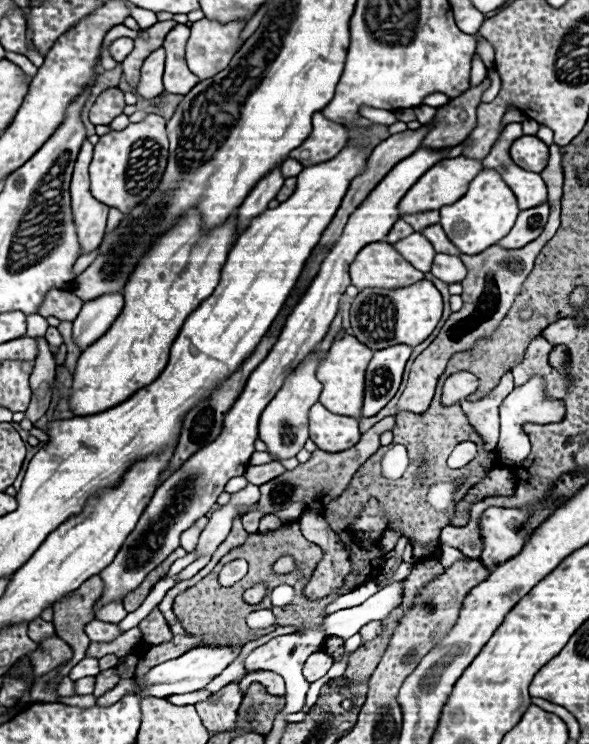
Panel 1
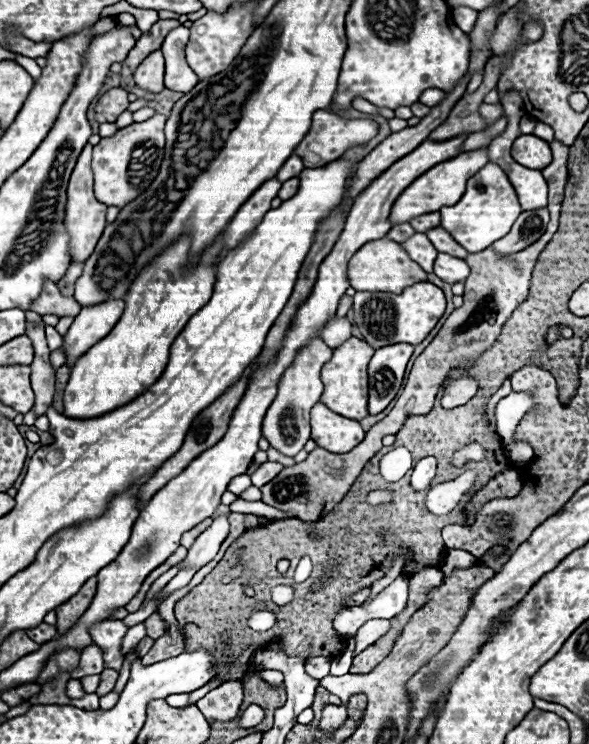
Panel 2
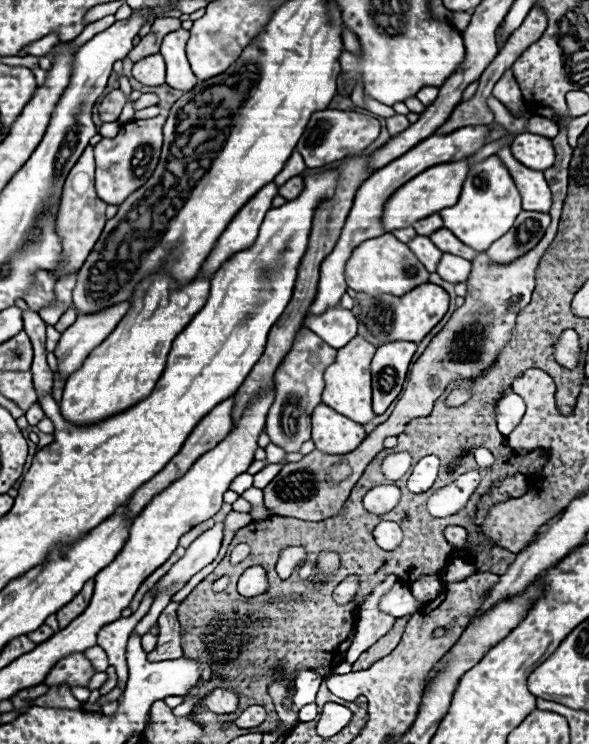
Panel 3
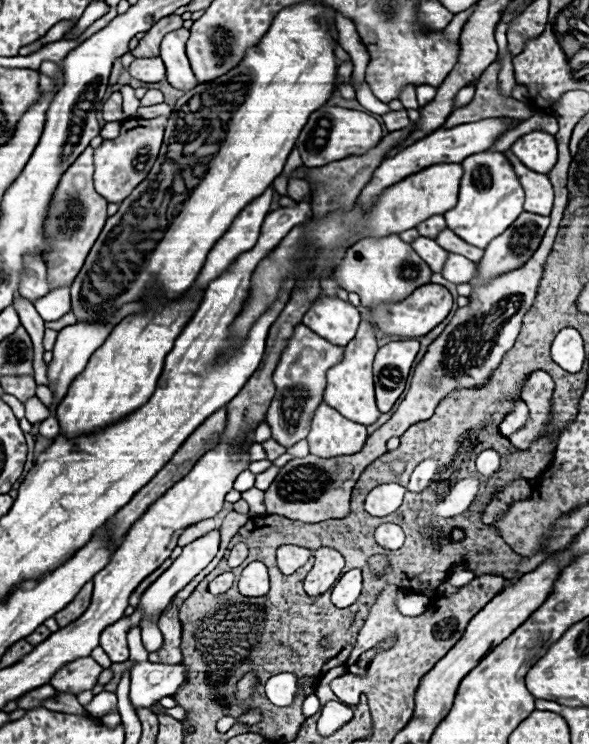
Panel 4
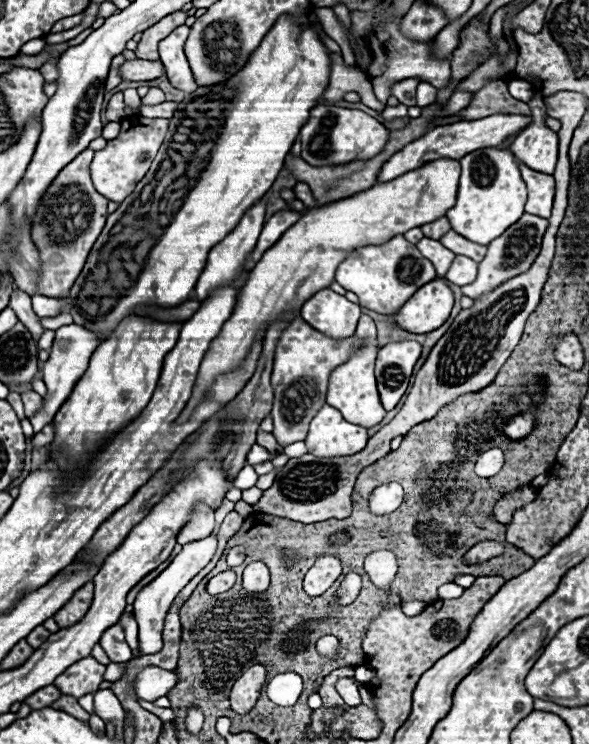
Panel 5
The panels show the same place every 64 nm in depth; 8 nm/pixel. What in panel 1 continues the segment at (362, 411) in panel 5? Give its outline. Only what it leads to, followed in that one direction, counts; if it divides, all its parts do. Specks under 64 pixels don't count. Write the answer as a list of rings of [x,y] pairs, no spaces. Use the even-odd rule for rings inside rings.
[[[344,334],[342,338],[336,338],[328,354],[320,360],[316,368],[316,378],[322,382],[324,390],[320,394],[320,404],[324,404],[334,414],[344,416],[362,416],[362,398],[364,398],[364,372],[372,358],[372,352],[368,346],[362,346],[354,336]]]

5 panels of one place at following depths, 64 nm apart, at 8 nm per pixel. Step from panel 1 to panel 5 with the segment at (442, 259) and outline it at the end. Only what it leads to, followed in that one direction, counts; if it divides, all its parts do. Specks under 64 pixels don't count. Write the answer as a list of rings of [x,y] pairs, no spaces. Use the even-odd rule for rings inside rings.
[[[456,256],[450,264],[450,270],[446,272],[446,280],[450,280],[452,284],[464,286],[464,284],[474,282],[476,270],[478,270],[476,262],[470,262],[470,258],[466,256]]]

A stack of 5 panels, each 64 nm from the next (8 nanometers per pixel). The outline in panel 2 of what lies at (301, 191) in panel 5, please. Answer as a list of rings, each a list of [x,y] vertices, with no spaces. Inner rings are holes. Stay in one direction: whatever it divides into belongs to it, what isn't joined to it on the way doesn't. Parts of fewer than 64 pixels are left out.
[[[290,178],[290,180],[286,180],[282,184],[282,188],[278,192],[278,198],[280,200],[288,200],[288,198],[292,198],[296,194],[296,190],[298,190],[298,178]]]

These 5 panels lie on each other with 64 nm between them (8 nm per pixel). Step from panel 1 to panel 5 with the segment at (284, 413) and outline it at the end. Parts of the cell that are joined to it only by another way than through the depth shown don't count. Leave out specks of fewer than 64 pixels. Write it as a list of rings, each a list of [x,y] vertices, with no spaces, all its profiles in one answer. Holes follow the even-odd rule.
[[[296,318],[282,334],[276,346],[276,360],[272,372],[272,386],[274,386],[274,406],[272,406],[272,422],[274,422],[274,438],[280,446],[288,446],[292,442],[304,440],[308,434],[308,426],[314,414],[326,404],[326,388],[330,372],[346,362],[350,350],[354,350],[356,336],[348,340],[332,340],[312,330],[302,318]]]

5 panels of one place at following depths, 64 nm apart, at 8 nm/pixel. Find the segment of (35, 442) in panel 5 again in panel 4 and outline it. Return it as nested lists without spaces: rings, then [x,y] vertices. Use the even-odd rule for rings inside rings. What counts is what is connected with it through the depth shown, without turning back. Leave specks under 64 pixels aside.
[[[54,416],[48,417],[46,420],[41,422],[39,433],[40,435],[54,439],[60,432],[60,426],[58,420]]]

